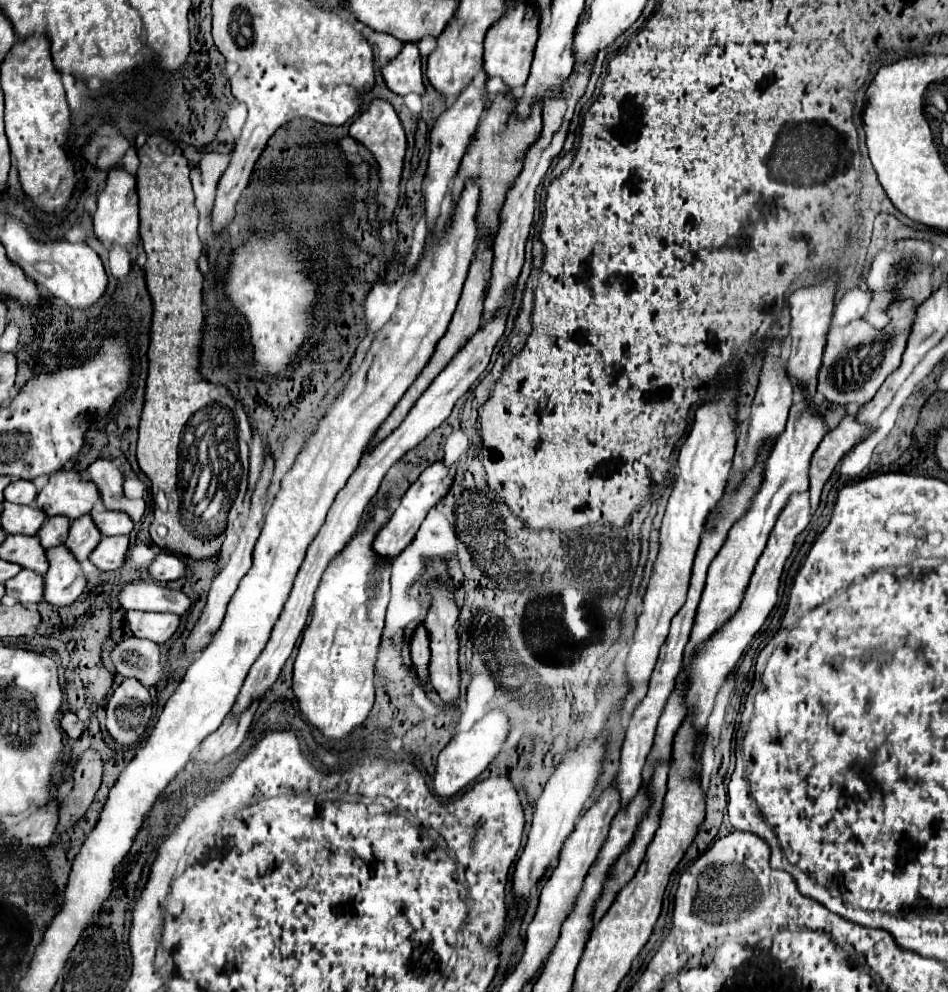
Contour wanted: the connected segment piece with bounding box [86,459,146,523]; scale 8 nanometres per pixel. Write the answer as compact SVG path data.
M96 459L86 469L86 479L94 483L100 491L104 507L110 511L126 513L134 523L138 523L144 515L146 501L144 499L126 499L122 493L122 473L108 459Z

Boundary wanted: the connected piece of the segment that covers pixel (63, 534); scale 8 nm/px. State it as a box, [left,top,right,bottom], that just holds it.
[36,515,70,549]

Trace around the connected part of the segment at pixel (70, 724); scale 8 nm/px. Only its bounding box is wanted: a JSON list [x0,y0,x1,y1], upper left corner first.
[60,711,86,739]

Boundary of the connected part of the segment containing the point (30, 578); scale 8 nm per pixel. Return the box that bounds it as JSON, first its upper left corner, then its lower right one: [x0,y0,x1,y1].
[4,569,44,605]

